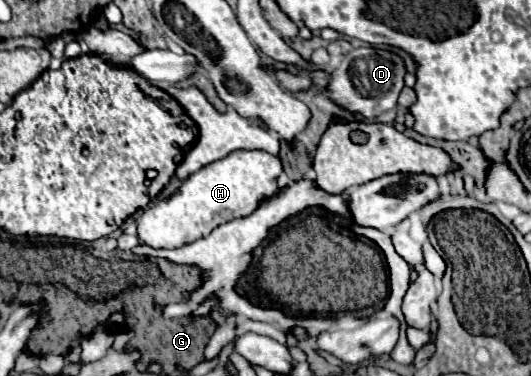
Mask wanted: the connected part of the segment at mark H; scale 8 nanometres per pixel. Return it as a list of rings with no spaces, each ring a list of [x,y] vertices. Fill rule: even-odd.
[[[233,151],[227,157],[213,161],[189,175],[183,185],[157,205],[143,211],[137,223],[137,235],[143,245],[149,247],[185,247],[197,239],[207,237],[217,225],[227,223],[237,217],[251,215],[263,201],[273,197],[277,187],[277,177],[281,175],[279,157],[265,151]]]

